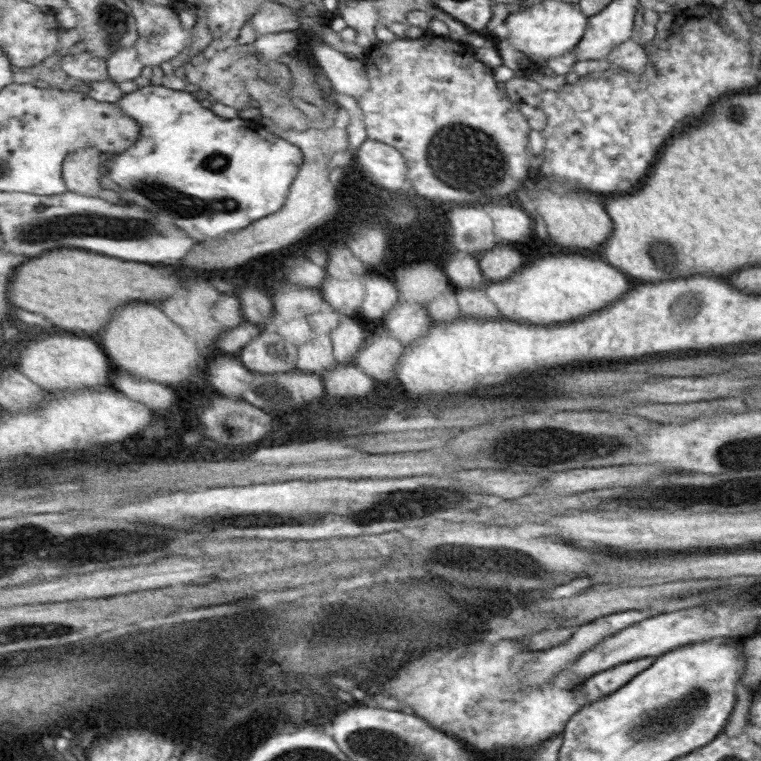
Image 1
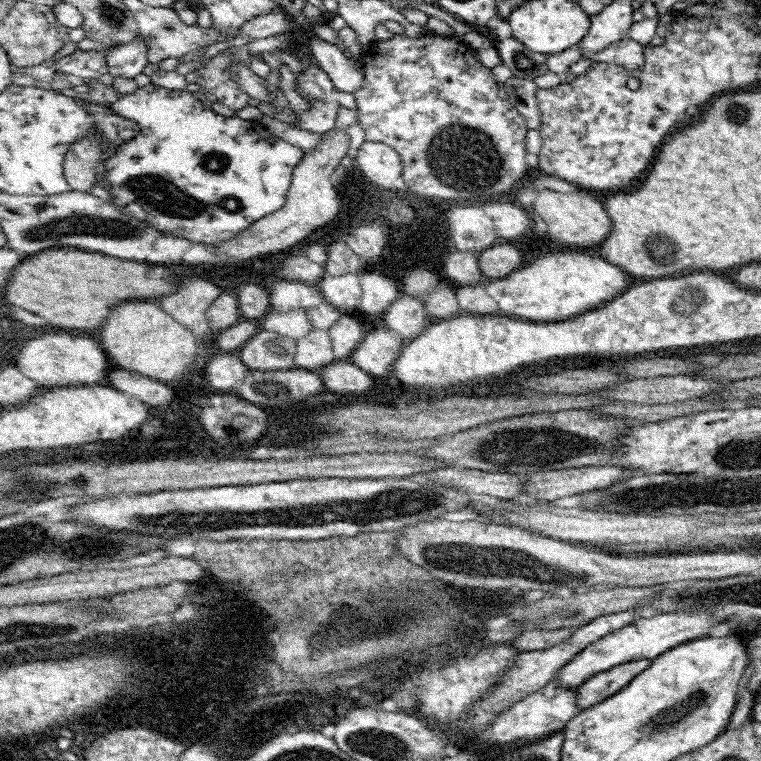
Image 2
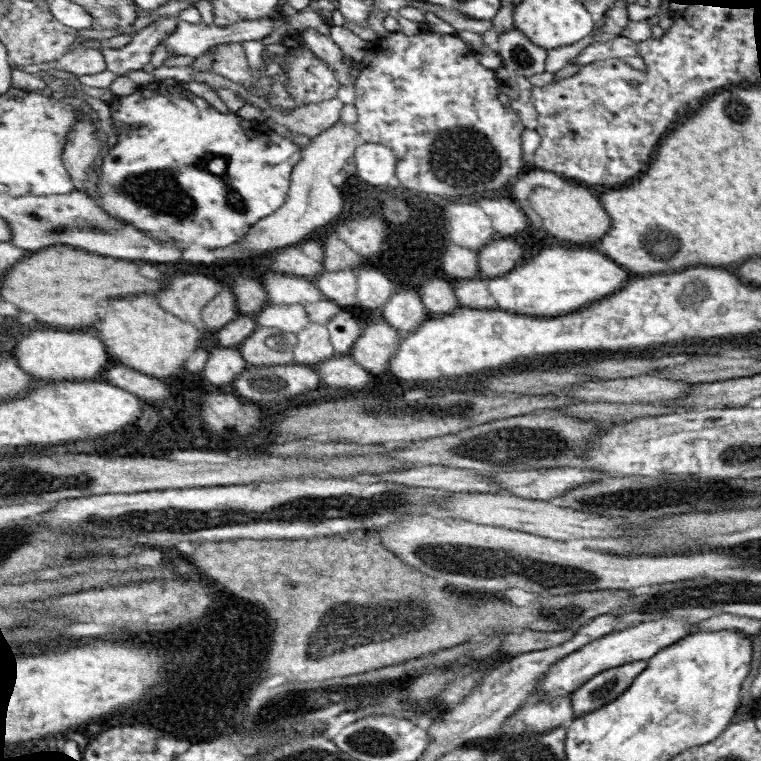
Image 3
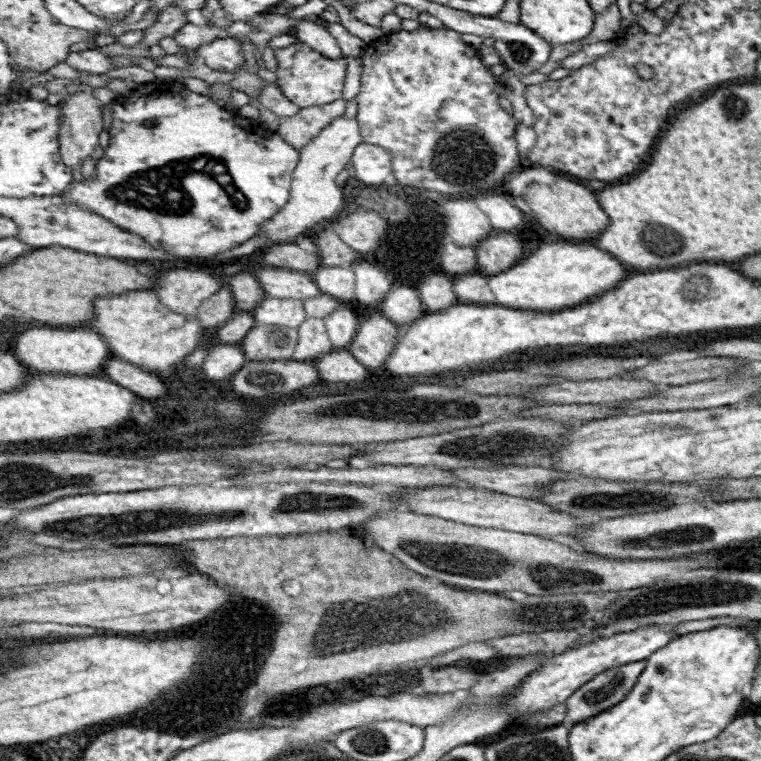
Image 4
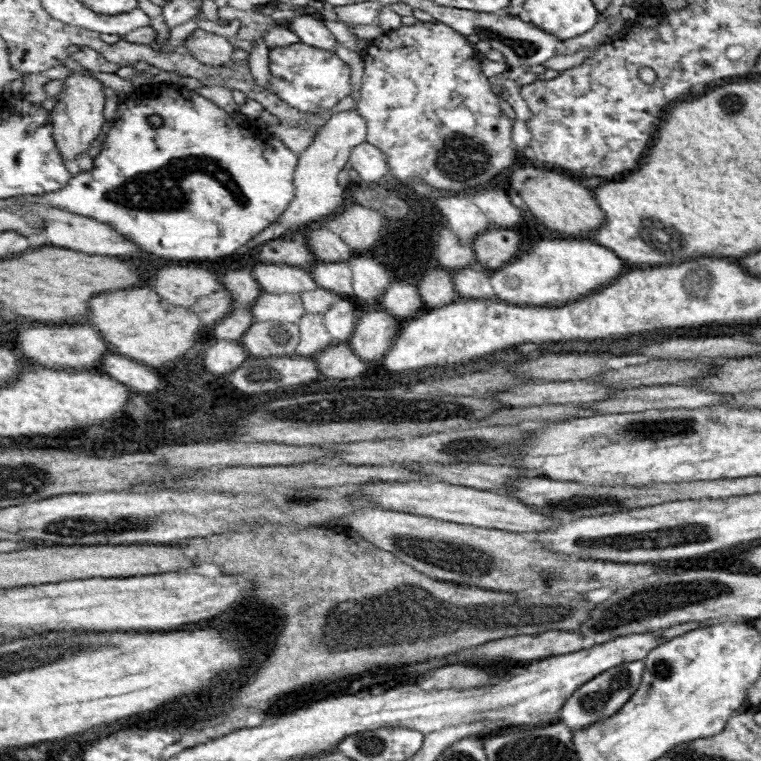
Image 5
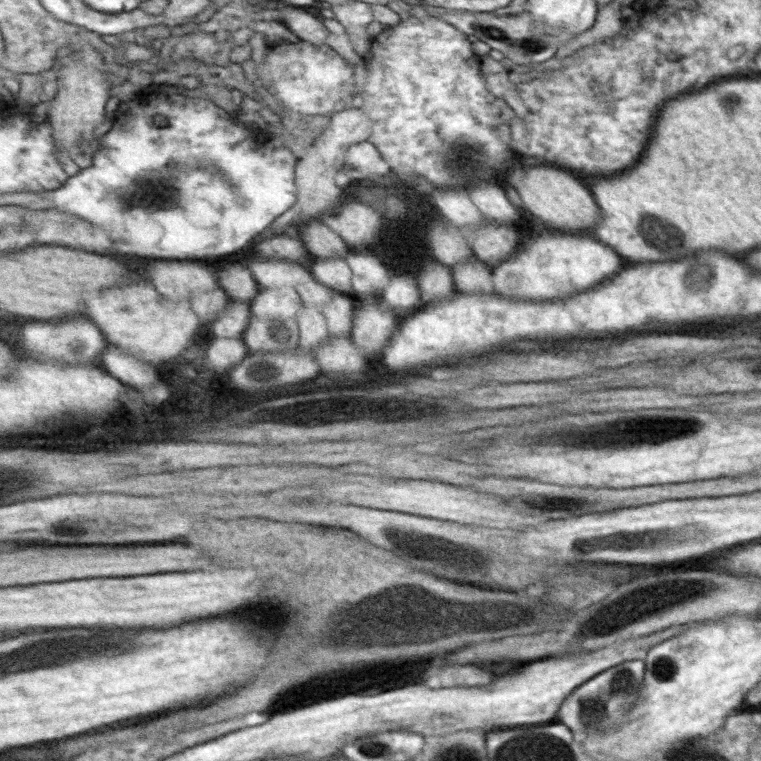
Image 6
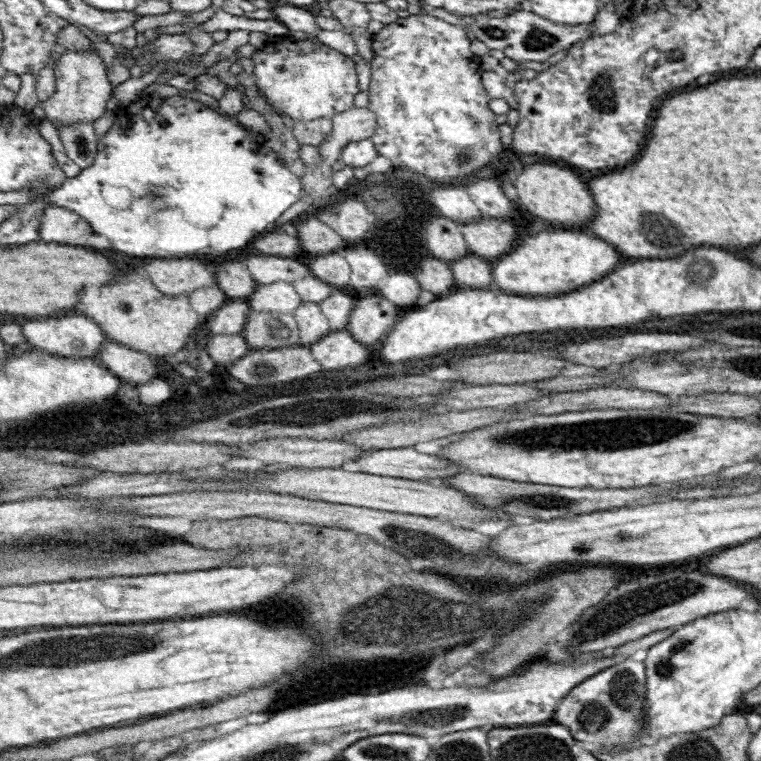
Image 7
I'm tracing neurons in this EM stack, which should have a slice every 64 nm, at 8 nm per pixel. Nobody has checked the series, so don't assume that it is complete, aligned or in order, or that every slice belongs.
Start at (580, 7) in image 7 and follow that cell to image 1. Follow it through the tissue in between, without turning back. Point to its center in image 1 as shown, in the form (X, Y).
(554, 29)

